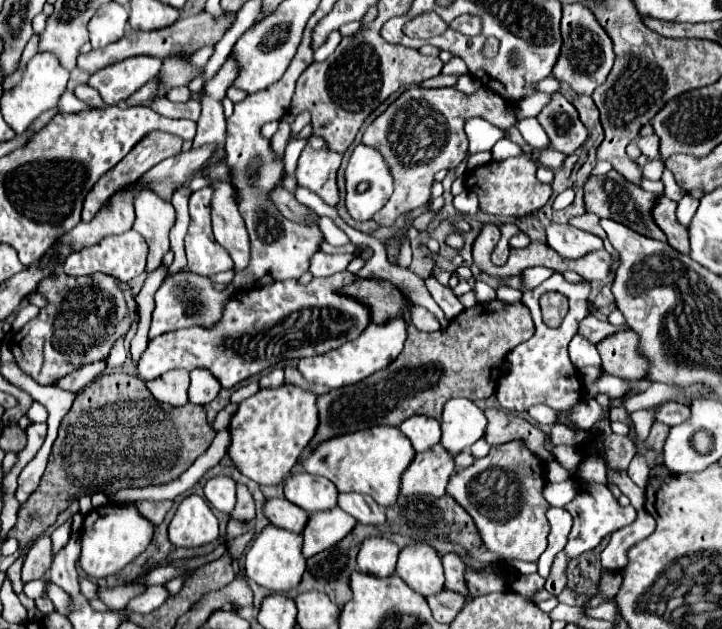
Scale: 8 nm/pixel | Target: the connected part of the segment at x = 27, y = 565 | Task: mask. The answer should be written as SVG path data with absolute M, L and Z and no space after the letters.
M50 537L39 538L25 556L21 578L24 583L32 579L42 579L52 563L52 542Z

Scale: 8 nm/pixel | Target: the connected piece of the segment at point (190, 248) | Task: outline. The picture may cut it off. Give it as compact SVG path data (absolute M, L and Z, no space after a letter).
M200 189L190 197L190 227L186 233L188 269L198 275L214 275L234 267L226 249L214 239L210 223L210 201L214 191Z

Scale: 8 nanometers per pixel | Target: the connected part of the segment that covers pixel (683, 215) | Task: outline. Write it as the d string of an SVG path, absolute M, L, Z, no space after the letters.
M686 195L680 203L678 203L678 221L682 223L682 225L688 225L690 221L692 221L692 217L694 217L694 213L696 213L696 209L698 209L698 199L694 199L694 197L690 197L690 195Z

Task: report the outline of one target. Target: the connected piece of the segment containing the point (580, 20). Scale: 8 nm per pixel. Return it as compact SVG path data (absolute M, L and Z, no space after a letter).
M580 3L562 5L560 31L562 31L562 49L560 49L558 61L552 69L552 75L560 81L566 81L576 93L592 95L594 89L606 81L606 77L612 69L612 63L614 63L612 41L604 33L604 29L600 29L600 23L592 15L592 11Z

